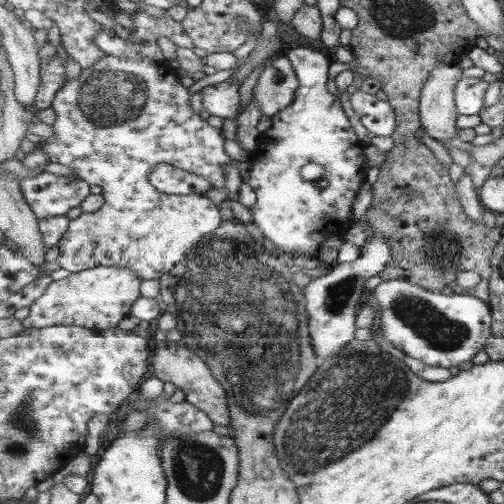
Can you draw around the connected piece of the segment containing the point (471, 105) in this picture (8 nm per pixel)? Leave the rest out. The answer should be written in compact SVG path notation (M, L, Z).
M463 77L456 90L456 101L459 114L473 116L479 114L485 104L486 94L491 88L492 82L485 82L479 77Z

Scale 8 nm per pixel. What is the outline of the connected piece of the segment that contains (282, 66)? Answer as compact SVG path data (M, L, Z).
M286 54L278 55L259 75L253 101L271 118L290 106L299 87L300 80L290 58Z

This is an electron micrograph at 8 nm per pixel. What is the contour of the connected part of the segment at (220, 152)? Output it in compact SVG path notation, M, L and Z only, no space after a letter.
M137 11L129 28L129 36L121 38L113 29L102 26L94 41L105 56L89 68L82 69L75 79L67 81L52 103L49 116L54 137L45 140L44 146L48 159L51 163L72 168L81 180L99 185L106 198L106 204L98 212L82 214L71 220L68 232L58 245L60 256L57 261L69 273L117 266L137 272L143 281L161 280L190 257L191 248L197 247L203 236L216 232L224 221L223 218L215 218L219 212L201 212L201 200L159 192L151 184L151 173L162 164L172 164L206 178L213 187L221 188L226 186L224 164L234 160L225 150L227 138L223 130L215 128L208 119L203 120L201 114L195 112L195 107L191 106L191 92L178 81L180 76L167 64L157 44L161 36L166 36L177 47L197 50L184 25L169 15L155 18Z

